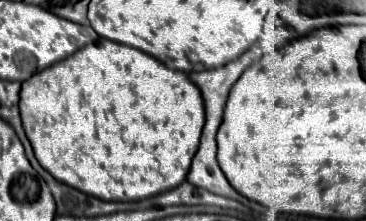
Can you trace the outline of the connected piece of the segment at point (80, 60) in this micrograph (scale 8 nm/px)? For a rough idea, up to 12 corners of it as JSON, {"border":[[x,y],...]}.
{"border":[[106,38],[22,82],[44,170],[112,202],[182,184],[184,72]]}

